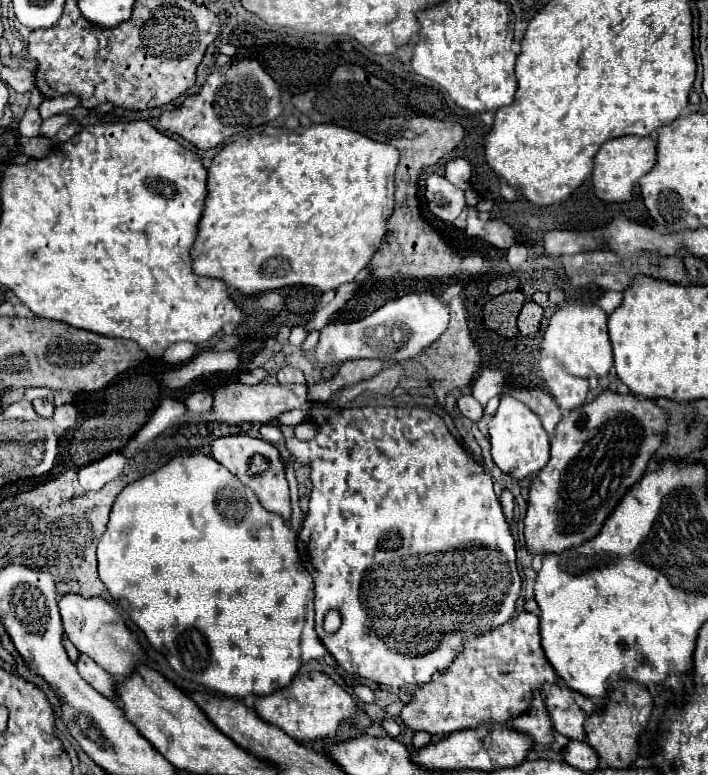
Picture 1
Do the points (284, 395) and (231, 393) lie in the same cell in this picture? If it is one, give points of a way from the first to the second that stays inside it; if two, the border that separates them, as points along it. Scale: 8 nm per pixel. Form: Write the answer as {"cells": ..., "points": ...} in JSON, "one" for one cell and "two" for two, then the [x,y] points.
{"cells":"one","points":[[275,395],[256,398]]}

